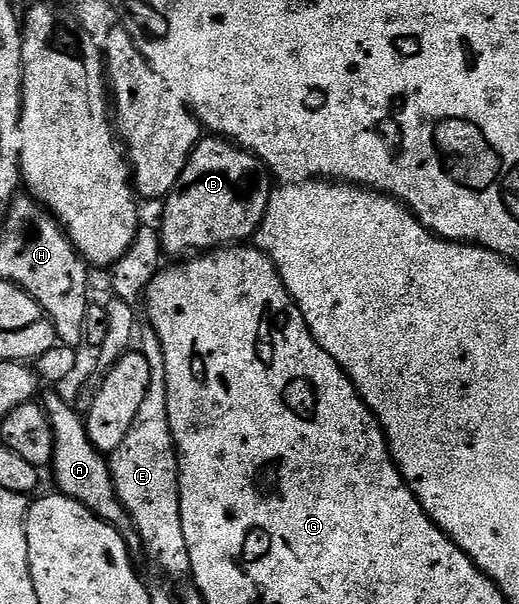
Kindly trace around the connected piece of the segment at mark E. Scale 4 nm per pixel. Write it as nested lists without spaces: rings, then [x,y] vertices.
[[[153,382],[149,386],[145,402],[141,402],[141,410],[137,410],[129,434],[125,434],[125,442],[110,453],[109,463],[115,493],[135,523],[145,556],[165,575],[186,577],[191,571],[191,559],[189,546],[185,546],[185,530],[181,530],[179,457],[169,430],[166,383]]]

